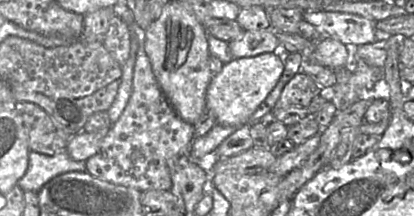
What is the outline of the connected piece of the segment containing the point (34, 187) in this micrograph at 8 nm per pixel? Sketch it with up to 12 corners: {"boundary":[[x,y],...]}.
{"boundary":[[30,150],[17,186],[38,193],[54,177],[84,172],[84,161],[65,151],[48,156]]}

